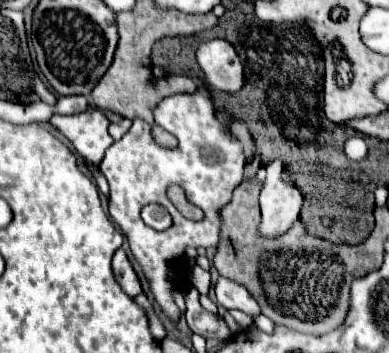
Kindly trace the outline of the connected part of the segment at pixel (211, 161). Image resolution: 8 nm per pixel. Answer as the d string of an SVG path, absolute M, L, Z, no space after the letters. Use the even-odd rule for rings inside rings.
M197 90L195 94L175 94L169 96L165 100L161 100L153 111L155 124L161 126L163 130L171 132L177 140L179 146L177 148L163 148L155 142L153 134L151 134L151 124L147 124L141 118L133 120L131 130L117 142L113 142L107 150L105 150L105 158L101 162L101 172L109 182L109 214L113 218L113 222L121 228L121 232L127 236L131 252L135 256L135 260L139 262L139 266L143 268L143 274L149 282L149 288L153 292L155 302L161 306L163 314L171 320L177 322L179 320L179 308L173 300L173 292L175 290L183 290L185 286L185 250L189 246L193 248L217 248L219 246L219 234L221 234L221 208L227 206L231 202L231 194L233 190L241 184L243 180L243 166L245 166L245 156L243 156L243 148L241 144L229 134L229 128L225 124L221 124L215 118L215 108L211 102L211 96L205 90ZM171 184L177 184L185 190L185 196L191 204L199 206L205 212L205 220L203 222L191 222L187 218L183 218L179 212L175 212L171 200L167 198L167 188ZM147 204L161 204L163 208L169 210L169 214L173 216L173 226L157 232L153 228L149 228L143 220L141 220L141 208Z

